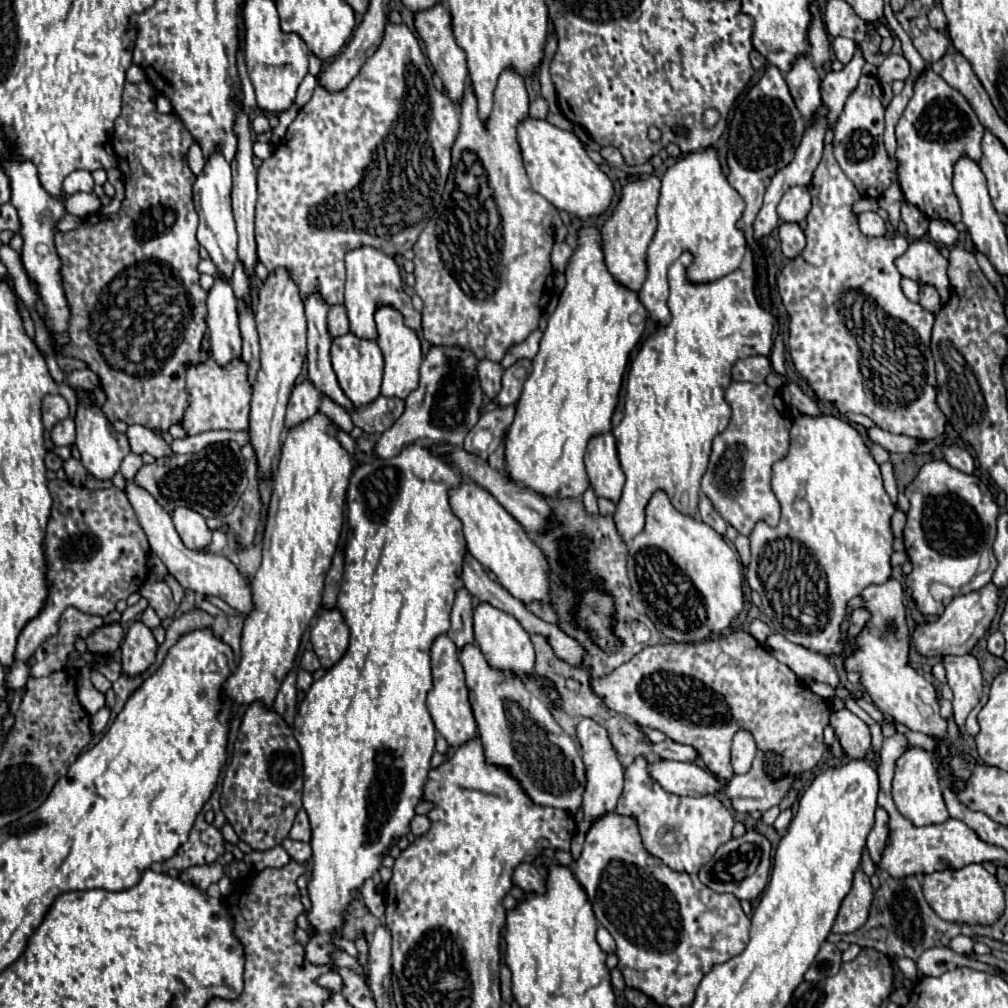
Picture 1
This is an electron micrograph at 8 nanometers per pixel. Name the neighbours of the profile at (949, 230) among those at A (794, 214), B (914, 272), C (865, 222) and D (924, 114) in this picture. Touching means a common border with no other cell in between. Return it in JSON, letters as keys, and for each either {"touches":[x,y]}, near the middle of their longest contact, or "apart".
{"A":"apart","B":{"touches":[933,241]},"C":"apart","D":{"touches":[944,219]}}

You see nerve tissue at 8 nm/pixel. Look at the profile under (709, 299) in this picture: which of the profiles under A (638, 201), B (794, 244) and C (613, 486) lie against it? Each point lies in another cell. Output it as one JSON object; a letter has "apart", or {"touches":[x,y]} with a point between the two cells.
{"A":"apart","B":"apart","C":{"touches":[620,465]}}

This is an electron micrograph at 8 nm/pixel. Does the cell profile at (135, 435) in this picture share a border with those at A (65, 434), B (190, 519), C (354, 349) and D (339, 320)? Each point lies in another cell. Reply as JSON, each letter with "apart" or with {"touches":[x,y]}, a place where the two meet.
{"A":"apart","B":"apart","C":"apart","D":"apart"}

